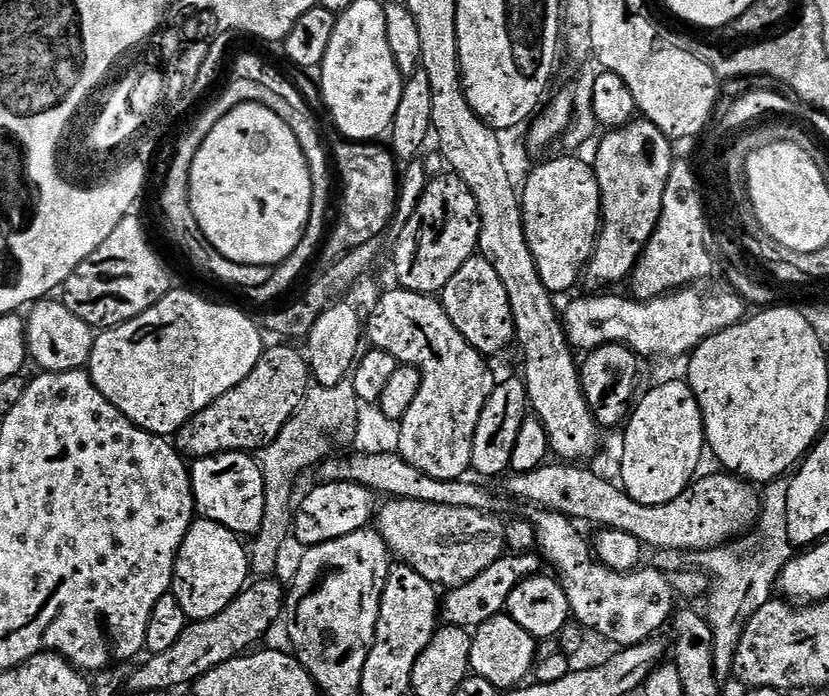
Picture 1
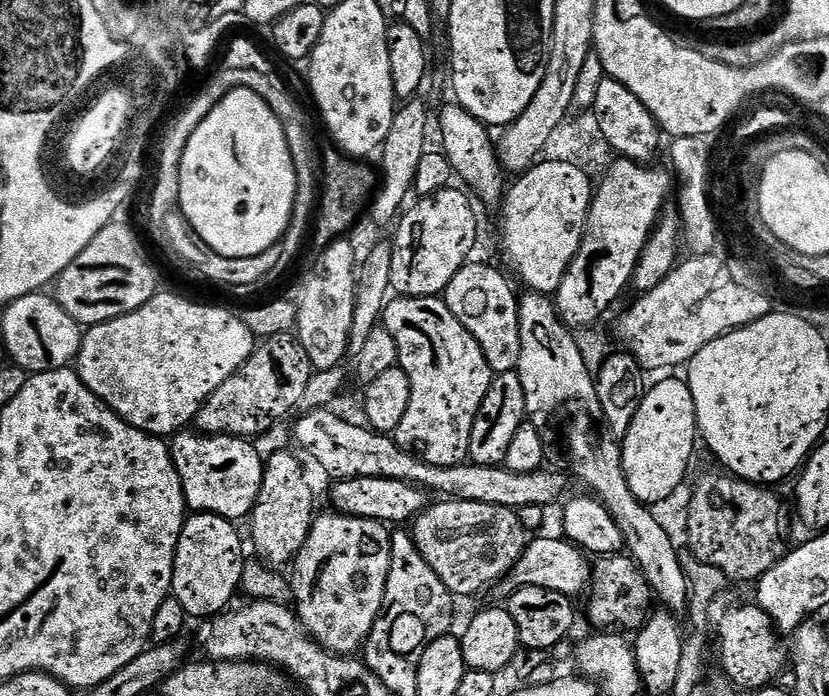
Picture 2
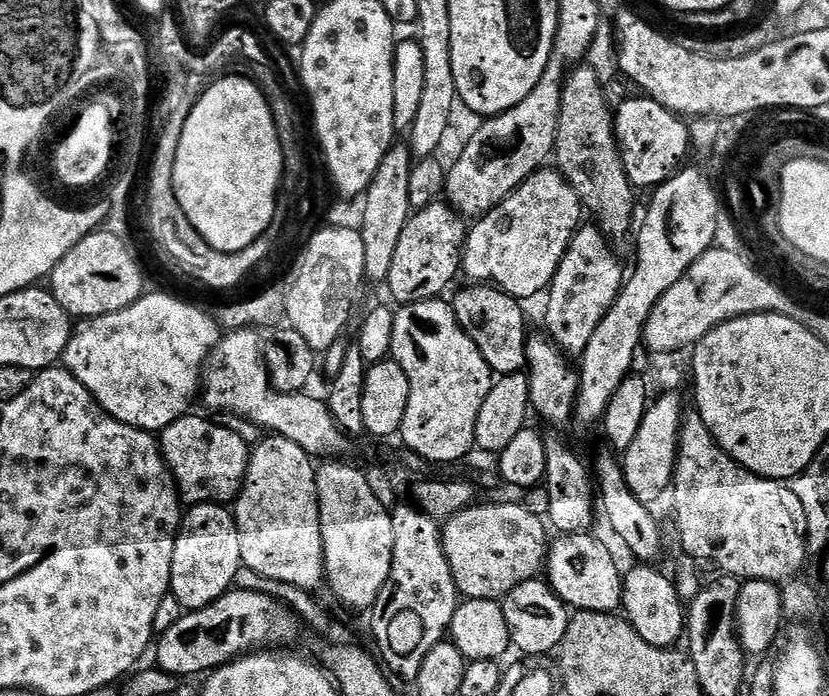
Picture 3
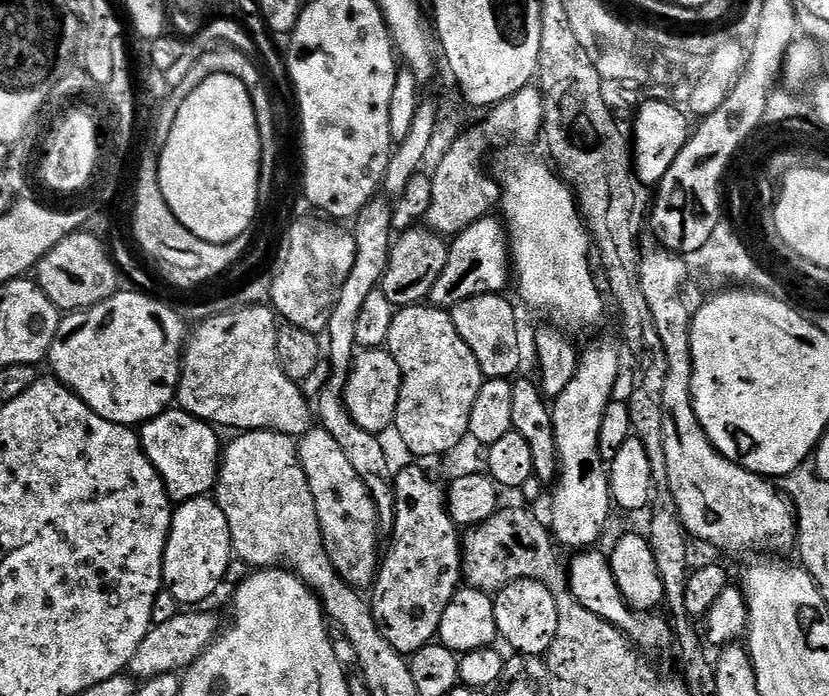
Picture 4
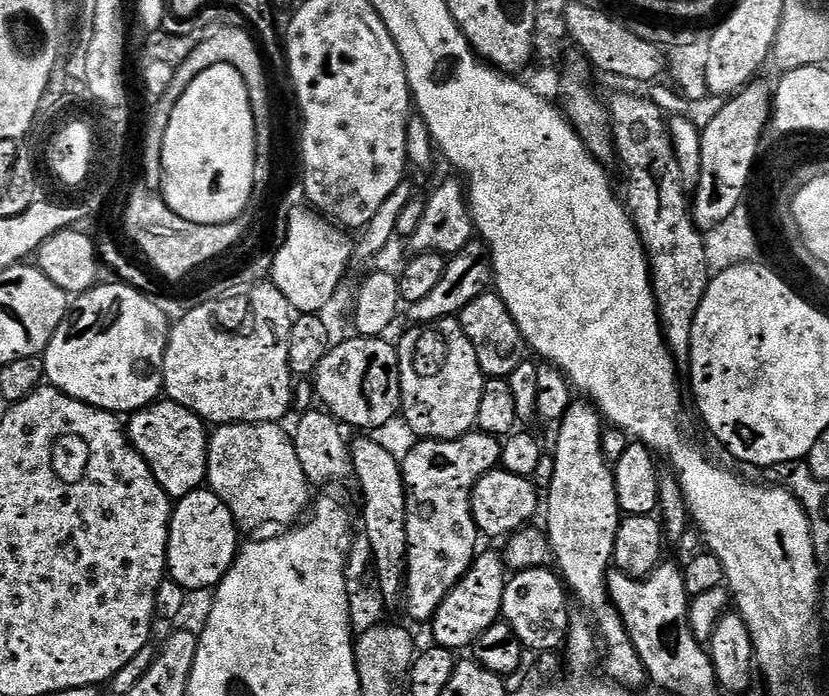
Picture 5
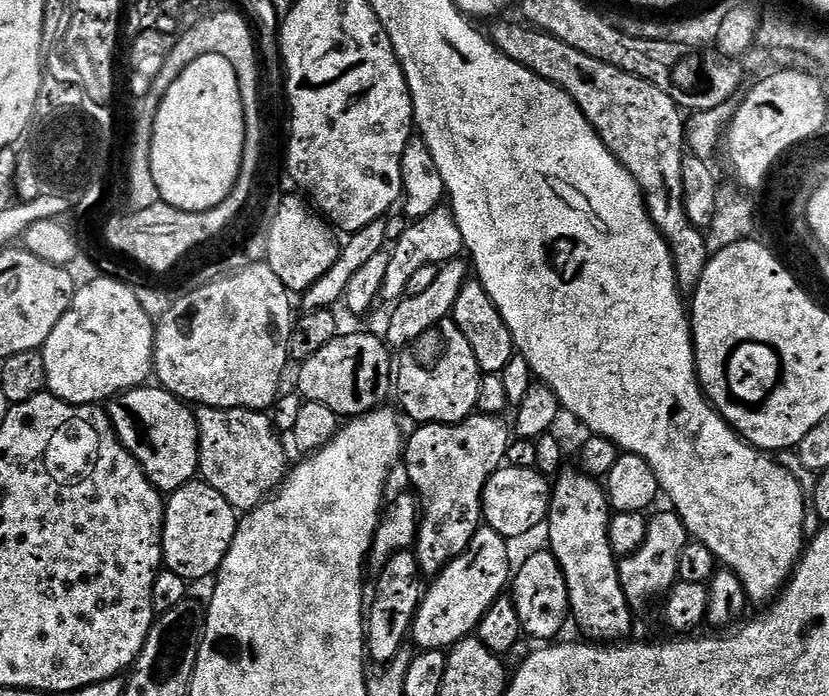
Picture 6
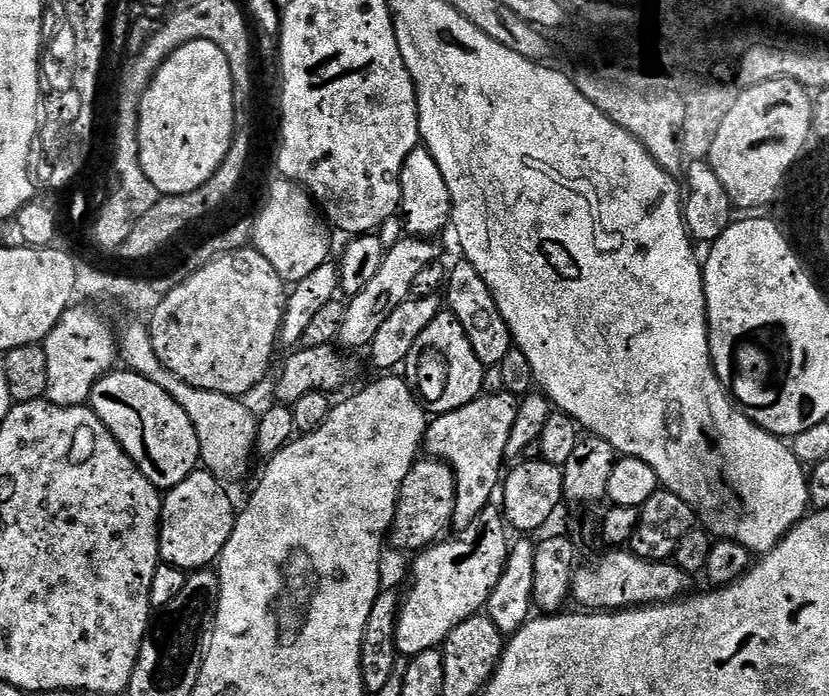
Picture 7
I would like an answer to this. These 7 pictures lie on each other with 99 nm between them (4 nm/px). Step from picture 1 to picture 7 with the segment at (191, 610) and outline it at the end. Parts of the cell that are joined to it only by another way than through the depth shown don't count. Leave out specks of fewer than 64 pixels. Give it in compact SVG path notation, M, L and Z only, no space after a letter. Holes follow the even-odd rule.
M193 470L185 480L167 489L165 496L168 497L160 512L159 559L163 563L181 570L204 570L217 563L234 519L232 508L224 501L220 488L221 481L211 472Z

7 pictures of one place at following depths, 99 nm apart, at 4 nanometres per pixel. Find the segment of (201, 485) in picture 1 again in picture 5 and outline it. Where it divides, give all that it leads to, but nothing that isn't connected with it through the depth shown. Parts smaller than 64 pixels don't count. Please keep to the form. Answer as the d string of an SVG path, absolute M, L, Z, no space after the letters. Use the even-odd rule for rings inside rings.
M169 398L131 413L126 431L133 448L148 463L154 478L170 498L179 498L196 491L208 479L209 429L195 413Z

